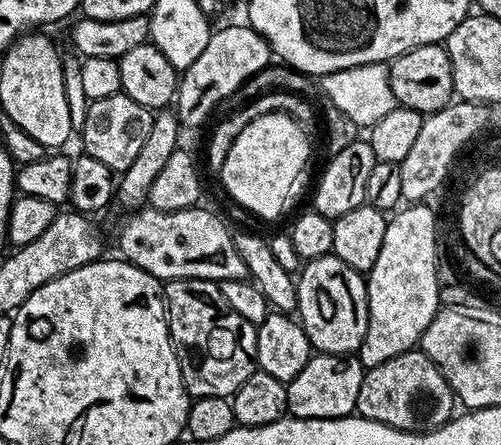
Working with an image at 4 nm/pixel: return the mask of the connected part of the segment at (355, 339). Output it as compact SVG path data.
M326 255L307 261L296 280L296 312L317 353L350 356L359 353L368 325L368 282L342 258Z

